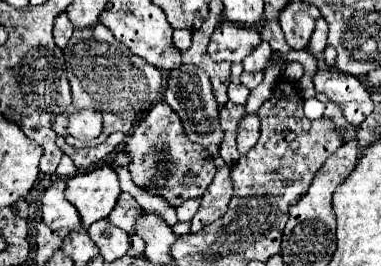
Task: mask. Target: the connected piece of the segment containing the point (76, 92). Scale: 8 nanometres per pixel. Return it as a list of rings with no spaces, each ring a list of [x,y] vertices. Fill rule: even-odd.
[[[93,25],[91,29],[75,29],[67,47],[63,49],[63,57],[67,61],[67,79],[73,95],[71,111],[75,109],[97,109],[103,115],[103,133],[93,141],[77,141],[75,137],[67,135],[68,116],[57,115],[53,129],[65,137],[67,145],[75,149],[95,147],[113,131],[129,133],[159,101],[161,95],[161,71],[141,57],[133,55],[125,45],[115,41],[113,33],[105,25]]]

